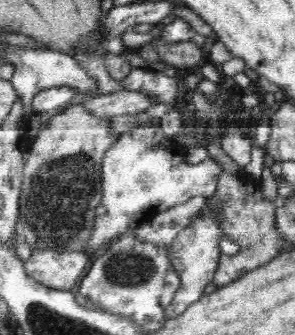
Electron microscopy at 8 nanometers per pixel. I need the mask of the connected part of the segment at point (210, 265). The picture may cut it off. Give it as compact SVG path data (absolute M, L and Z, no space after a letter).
M220 195L209 197L204 203L202 214L191 225L180 231L171 245L173 246L170 257L172 267L179 276L180 285L172 303L165 311L168 319L181 315L189 305L199 301L206 294L205 287L213 281L214 273L218 269L220 258L223 255L219 250L218 241L225 238L223 228L221 228L221 220L219 220L225 202L226 197L220 197Z

